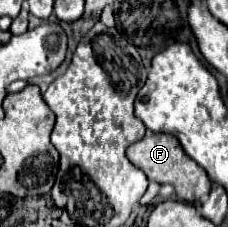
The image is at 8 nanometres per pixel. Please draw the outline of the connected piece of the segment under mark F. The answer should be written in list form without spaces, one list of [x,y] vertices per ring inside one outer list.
[[[146,134],[142,140],[138,140],[136,144],[132,144],[126,150],[126,156],[134,166],[144,170],[144,174],[150,180],[154,180],[158,184],[172,184],[178,200],[184,200],[184,202],[190,202],[190,204],[198,202],[212,188],[212,182],[206,176],[206,172],[192,158],[186,156],[180,142],[172,134]]]

